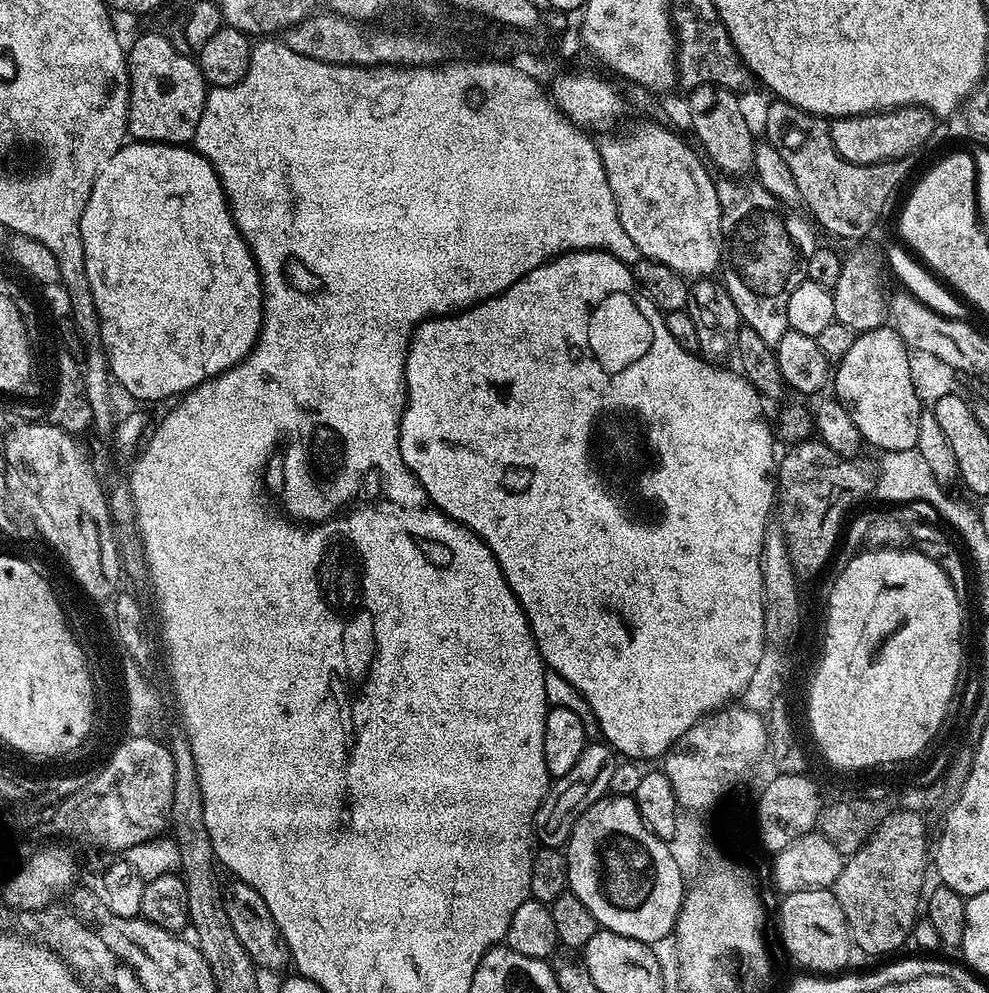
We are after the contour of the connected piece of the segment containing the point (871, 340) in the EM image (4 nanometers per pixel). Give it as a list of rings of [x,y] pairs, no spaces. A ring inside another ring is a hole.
[[[891,326],[860,332],[846,358],[834,368],[834,395],[850,414],[861,437],[884,452],[910,450],[918,442],[922,403],[910,376],[910,349]]]

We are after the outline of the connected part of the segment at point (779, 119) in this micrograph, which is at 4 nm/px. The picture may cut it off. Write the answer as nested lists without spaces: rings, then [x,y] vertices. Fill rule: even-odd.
[[[773,99],[771,103],[764,112],[767,143],[773,144],[786,166],[790,166],[790,174],[794,174],[794,182],[798,182],[803,207],[812,211],[811,219],[817,225],[820,223],[830,235],[841,236],[844,240],[860,240],[870,235],[896,187],[911,174],[912,160],[886,159],[872,165],[844,161],[836,153],[830,124],[825,117],[811,116],[785,100]]]

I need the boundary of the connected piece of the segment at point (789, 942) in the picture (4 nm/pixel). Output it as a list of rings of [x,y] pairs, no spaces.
[[[803,888],[801,892],[788,892],[785,897],[780,904],[780,940],[785,950],[804,967],[801,969],[812,974],[836,974],[847,969],[854,945],[835,891]]]

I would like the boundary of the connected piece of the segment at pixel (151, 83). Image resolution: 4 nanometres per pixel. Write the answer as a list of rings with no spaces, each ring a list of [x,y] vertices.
[[[148,32],[127,49],[128,58],[128,136],[136,142],[191,145],[196,138],[198,118],[202,118],[206,81],[199,63],[178,51],[167,35]]]

